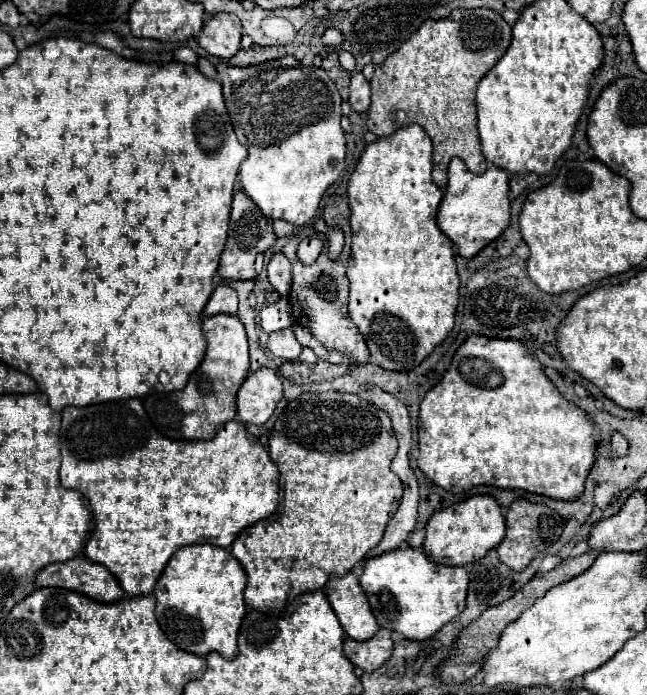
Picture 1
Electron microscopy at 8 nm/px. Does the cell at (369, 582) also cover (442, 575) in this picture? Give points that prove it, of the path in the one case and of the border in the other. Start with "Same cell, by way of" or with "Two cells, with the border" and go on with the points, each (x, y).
Same cell, by way of (436, 586)

